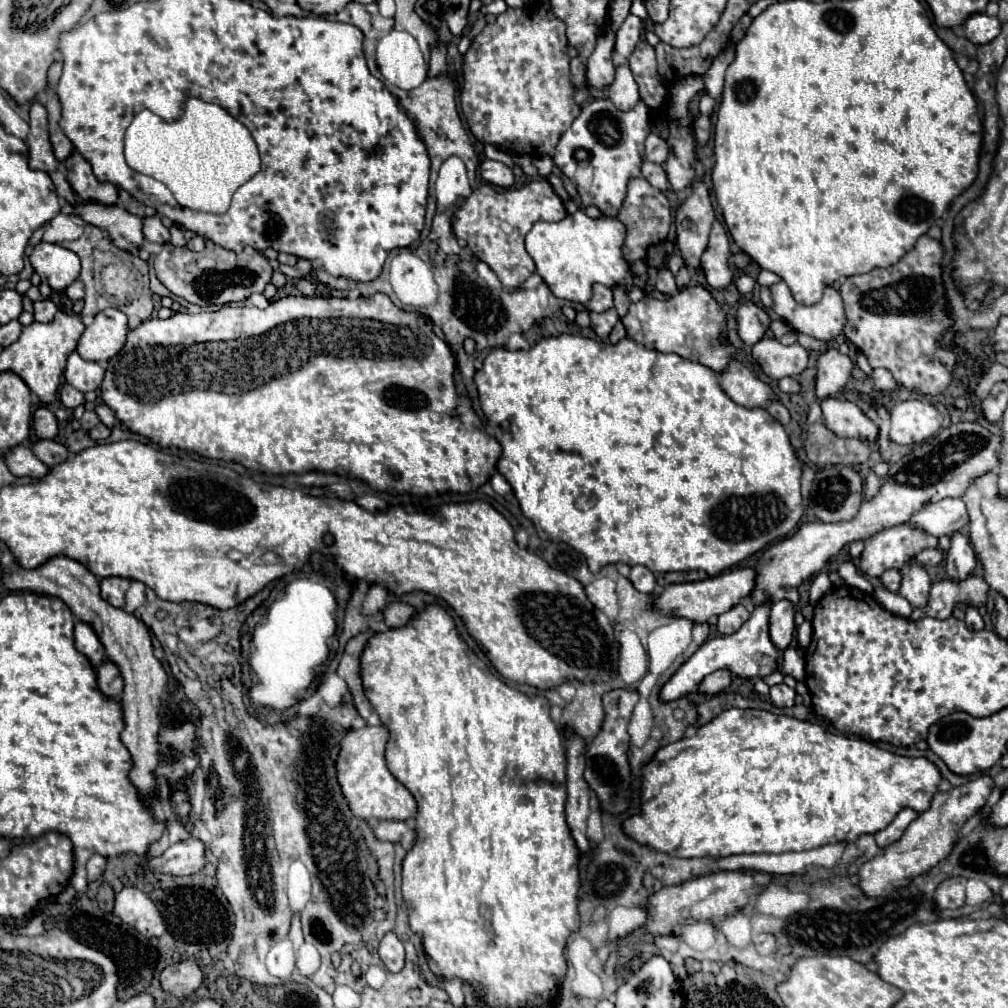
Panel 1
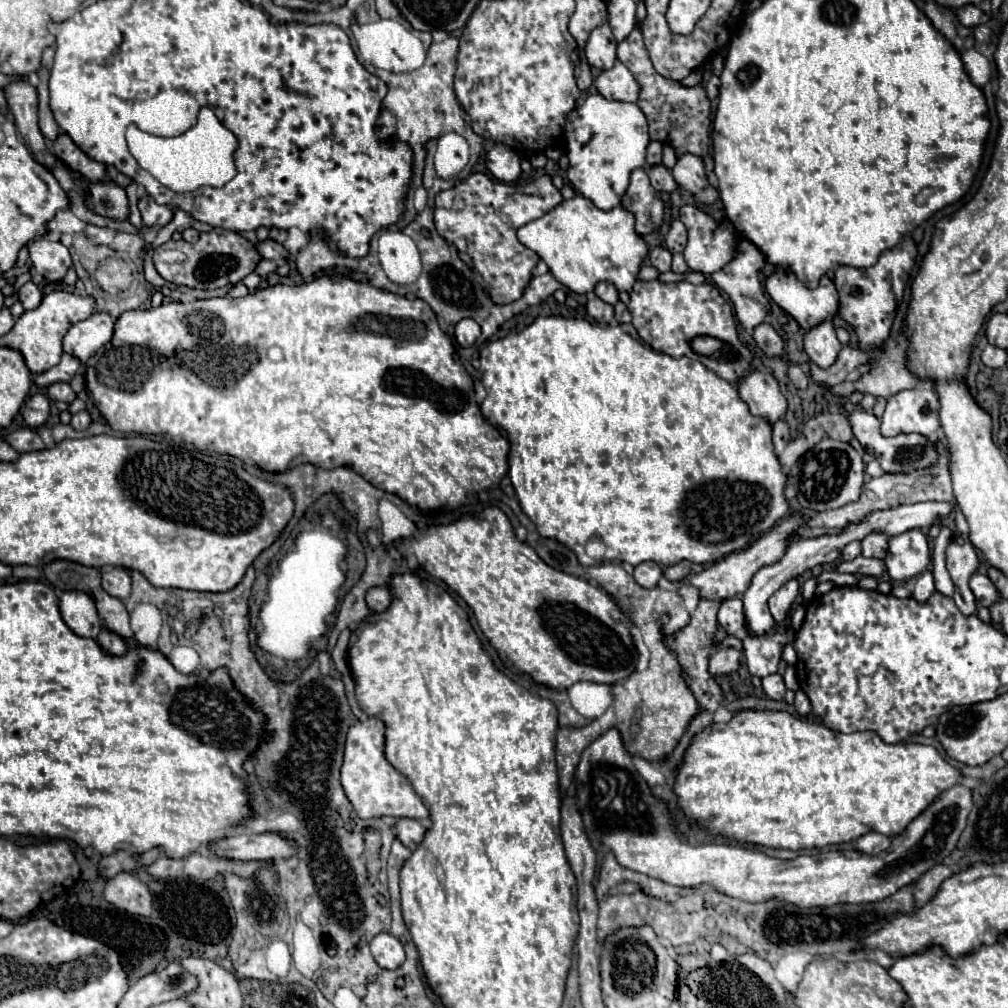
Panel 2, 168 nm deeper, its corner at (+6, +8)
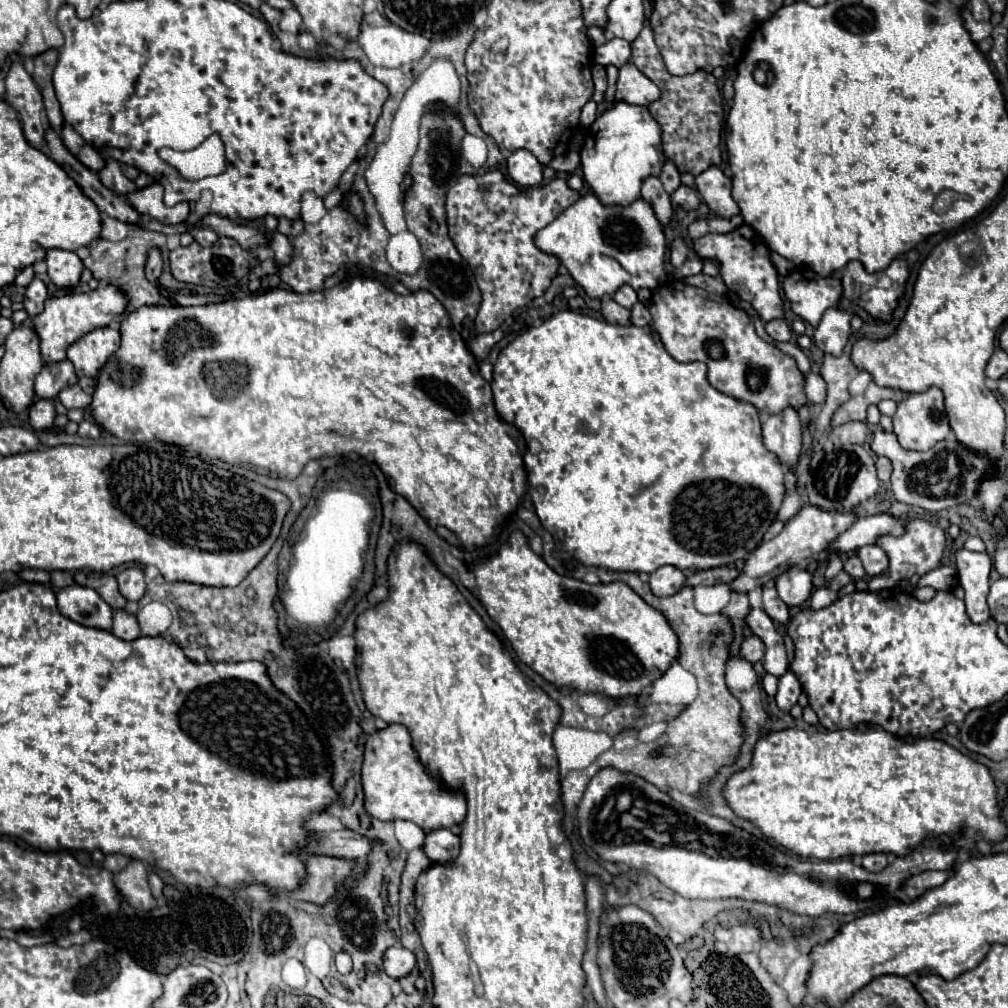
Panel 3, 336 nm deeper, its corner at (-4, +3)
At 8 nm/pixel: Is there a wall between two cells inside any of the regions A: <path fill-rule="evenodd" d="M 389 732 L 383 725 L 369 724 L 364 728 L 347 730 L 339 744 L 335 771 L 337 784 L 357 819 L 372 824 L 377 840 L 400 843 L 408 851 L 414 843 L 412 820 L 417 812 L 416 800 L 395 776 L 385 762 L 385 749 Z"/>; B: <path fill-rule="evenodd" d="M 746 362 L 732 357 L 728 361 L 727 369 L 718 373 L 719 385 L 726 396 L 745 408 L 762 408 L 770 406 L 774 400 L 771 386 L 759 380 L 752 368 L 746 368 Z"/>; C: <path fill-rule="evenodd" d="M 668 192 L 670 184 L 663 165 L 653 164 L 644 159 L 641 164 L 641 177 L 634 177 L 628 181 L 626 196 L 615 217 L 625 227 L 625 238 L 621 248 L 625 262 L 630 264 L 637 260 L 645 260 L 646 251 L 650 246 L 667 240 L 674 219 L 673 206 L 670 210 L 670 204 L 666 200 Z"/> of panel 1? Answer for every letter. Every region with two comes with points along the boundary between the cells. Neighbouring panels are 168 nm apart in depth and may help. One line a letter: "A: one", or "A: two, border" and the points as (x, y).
A: two, border (373, 822), (380, 819), (400, 819), (411, 822)
B: one
C: two, border (641, 177), (643, 176), (654, 187), (658, 187), (665, 193)

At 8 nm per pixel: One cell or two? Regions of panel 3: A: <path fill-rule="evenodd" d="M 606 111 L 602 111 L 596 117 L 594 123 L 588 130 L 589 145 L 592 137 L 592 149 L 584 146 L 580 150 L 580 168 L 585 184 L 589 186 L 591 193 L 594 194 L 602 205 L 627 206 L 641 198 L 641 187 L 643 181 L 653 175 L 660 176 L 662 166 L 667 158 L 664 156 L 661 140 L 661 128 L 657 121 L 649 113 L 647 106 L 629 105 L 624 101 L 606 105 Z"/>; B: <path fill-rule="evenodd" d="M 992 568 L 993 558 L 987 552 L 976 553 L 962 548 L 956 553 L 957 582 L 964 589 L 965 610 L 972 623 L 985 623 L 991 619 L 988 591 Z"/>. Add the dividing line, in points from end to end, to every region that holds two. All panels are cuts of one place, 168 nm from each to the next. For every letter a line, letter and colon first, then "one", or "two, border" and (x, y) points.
A: one
B: one

